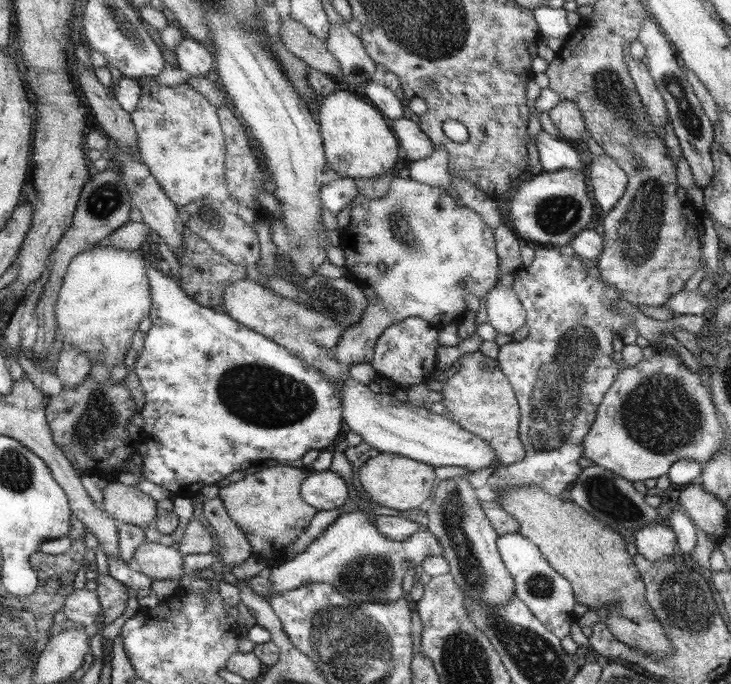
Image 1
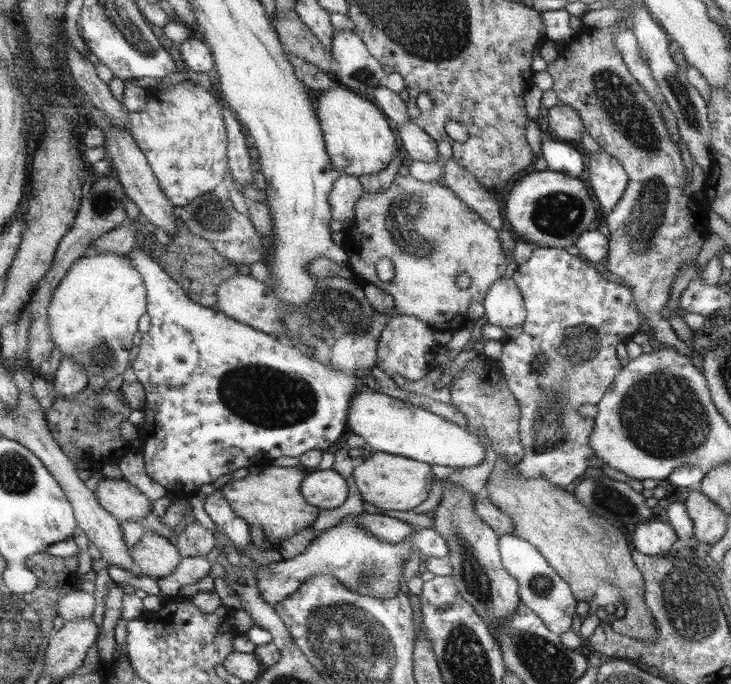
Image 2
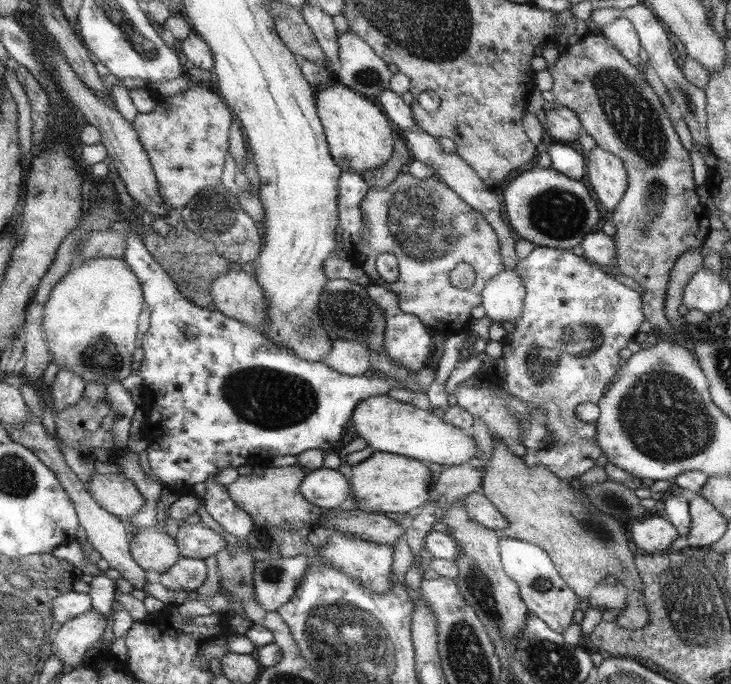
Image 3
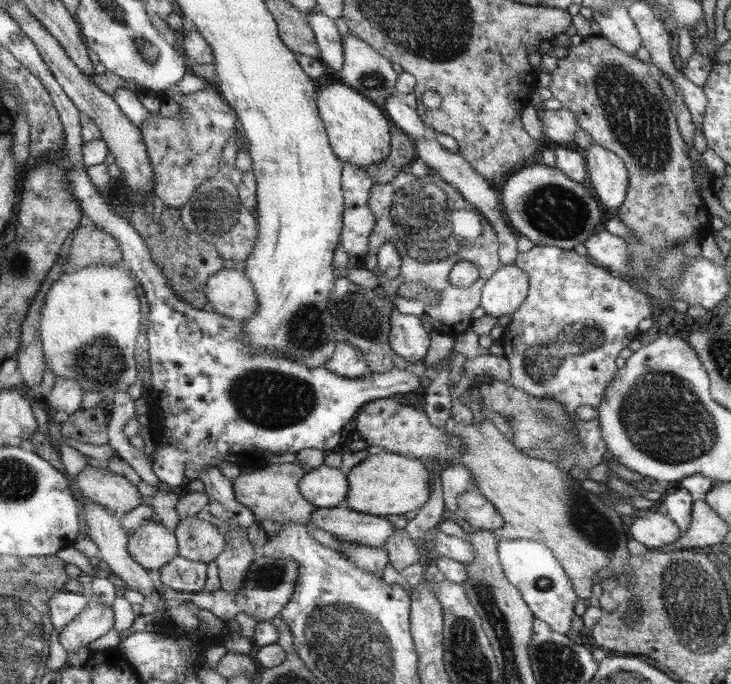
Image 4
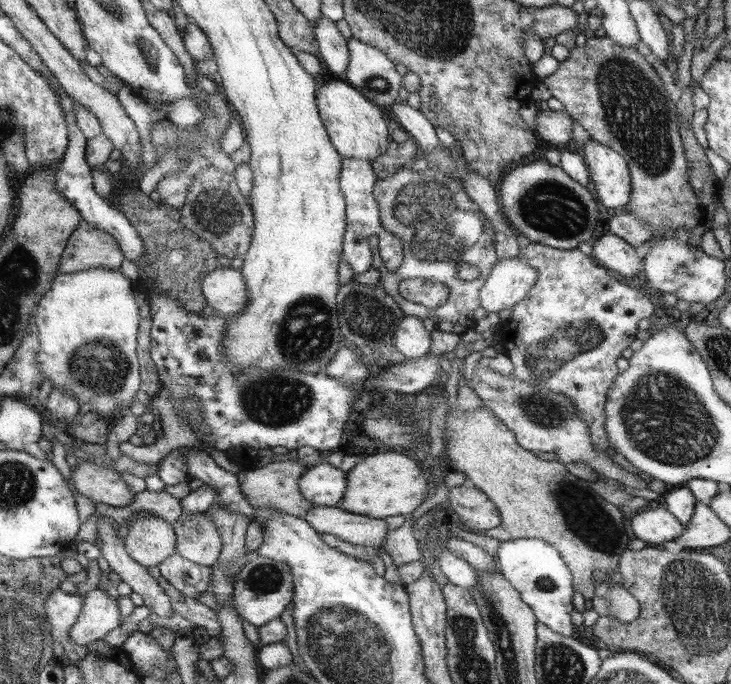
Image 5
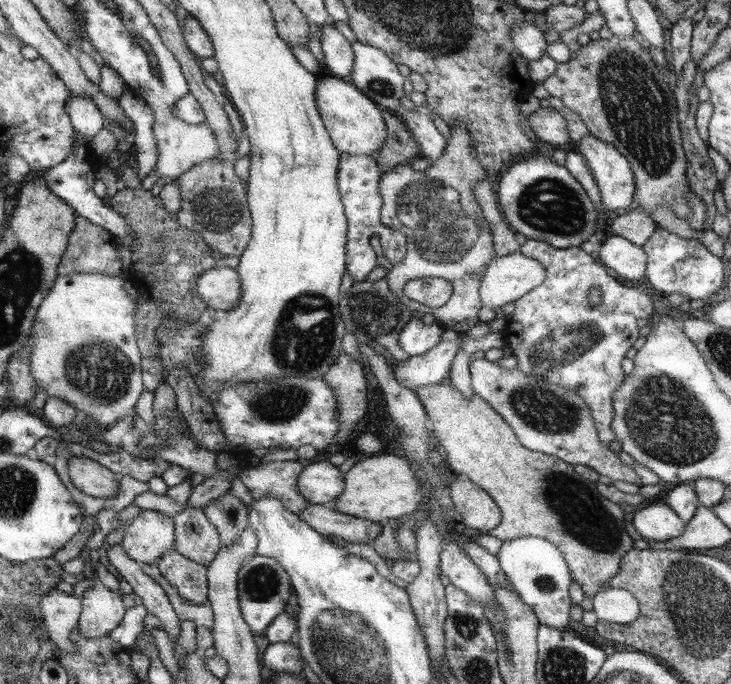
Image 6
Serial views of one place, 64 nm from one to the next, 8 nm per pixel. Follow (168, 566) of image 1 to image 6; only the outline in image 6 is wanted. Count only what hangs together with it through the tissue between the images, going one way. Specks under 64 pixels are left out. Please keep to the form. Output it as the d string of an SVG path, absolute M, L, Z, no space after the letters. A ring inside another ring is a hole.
M141 510L123 530L123 552L137 564L153 564L175 546L175 522L157 510Z

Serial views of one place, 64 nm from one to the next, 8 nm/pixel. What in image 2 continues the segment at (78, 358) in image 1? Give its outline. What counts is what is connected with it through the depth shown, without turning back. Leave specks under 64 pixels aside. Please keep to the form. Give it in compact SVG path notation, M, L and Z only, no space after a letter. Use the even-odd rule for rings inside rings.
M67 358L61 360L55 376L51 376L51 382L55 386L57 396L55 398L73 398L79 396L85 388L87 388L87 374L83 372L83 368Z

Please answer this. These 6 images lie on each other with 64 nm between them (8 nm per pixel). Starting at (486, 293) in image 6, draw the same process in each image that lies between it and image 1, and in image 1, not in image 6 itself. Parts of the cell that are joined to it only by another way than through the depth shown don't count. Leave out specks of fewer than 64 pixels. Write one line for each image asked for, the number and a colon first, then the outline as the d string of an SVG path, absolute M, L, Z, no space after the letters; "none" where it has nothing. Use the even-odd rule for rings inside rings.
1: M497 284L491 288L485 296L485 314L487 324L499 334L513 334L527 322L527 310L521 306L513 286Z
2: M501 276L499 282L493 282L481 306L485 308L487 324L497 324L503 330L511 326L521 326L525 322L527 310L523 308L523 294L519 292L513 276Z
3: M511 268L497 274L487 286L481 290L483 296L483 310L485 316L499 324L501 320L515 320L523 312L523 298L525 298L525 284L521 274Z
4: M515 262L503 264L485 282L481 290L481 308L485 310L485 316L499 318L501 314L513 314L527 298L527 292L527 272L523 272Z
5: M517 256L495 262L491 274L487 276L479 292L481 308L485 308L487 312L513 308L529 294L537 278L539 278L537 268L529 266Z

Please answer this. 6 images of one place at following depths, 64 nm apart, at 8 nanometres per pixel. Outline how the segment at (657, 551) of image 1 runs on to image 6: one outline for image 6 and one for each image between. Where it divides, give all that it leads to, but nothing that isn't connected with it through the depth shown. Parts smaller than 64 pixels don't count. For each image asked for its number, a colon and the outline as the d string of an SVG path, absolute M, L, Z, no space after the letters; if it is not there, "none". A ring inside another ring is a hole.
2: M647 520L633 528L631 544L633 550L647 554L647 556L665 556L669 554L673 542L677 540L675 530L669 522L659 520Z
3: M649 514L649 518L641 518L631 524L629 536L635 546L645 550L645 554L657 554L669 552L669 544L679 538L679 532L669 520Z
4: M657 506L631 522L629 536L647 546L647 550L671 548L671 544L681 536L681 528Z
5: M651 506L633 516L633 534L635 538L647 542L647 546L659 546L661 542L673 542L685 530L685 526L667 512L665 506Z
6: M661 502L645 504L645 508L639 508L639 512L633 514L633 526L651 542L667 542L669 538L677 538L685 532L685 522L667 504Z

